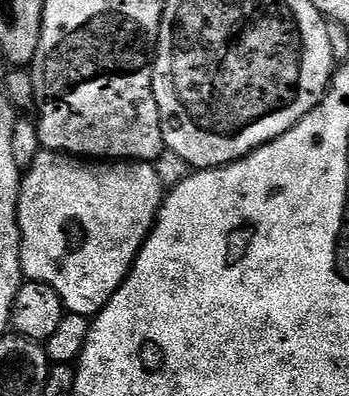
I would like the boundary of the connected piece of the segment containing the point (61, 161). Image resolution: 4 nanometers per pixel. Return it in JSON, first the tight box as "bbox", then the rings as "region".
{"bbox":[17,151,163,319],"region":[[[42,151],[22,176],[17,200],[22,274],[28,280],[55,287],[68,312],[92,319],[127,279],[162,204],[163,186],[150,162],[82,159],[67,153]]]}

